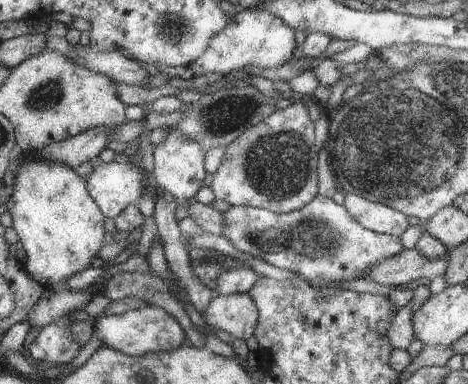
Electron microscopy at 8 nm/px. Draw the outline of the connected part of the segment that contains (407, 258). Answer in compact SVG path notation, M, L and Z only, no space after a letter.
M403 249L397 255L384 259L369 271L364 271L360 279L379 285L402 286L405 283L422 279L433 279L446 270L446 254L440 259L426 259L415 249Z

